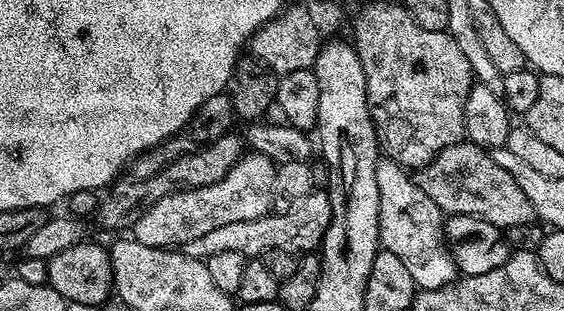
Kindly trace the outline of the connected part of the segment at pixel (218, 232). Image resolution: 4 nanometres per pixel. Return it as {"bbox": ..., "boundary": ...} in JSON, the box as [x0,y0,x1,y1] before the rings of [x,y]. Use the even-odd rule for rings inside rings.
{"bbox":[183,192,331,261],"boundary":[[[318,192],[317,201],[312,196],[302,199],[293,209],[286,213],[268,212],[259,219],[242,219],[240,223],[226,223],[224,227],[215,227],[207,231],[207,235],[199,235],[199,239],[191,239],[183,247],[184,253],[200,261],[211,255],[219,255],[222,251],[237,251],[247,259],[261,259],[266,253],[275,251],[291,251],[298,255],[314,252],[325,238],[327,227],[331,223],[331,199],[328,192]]]}

